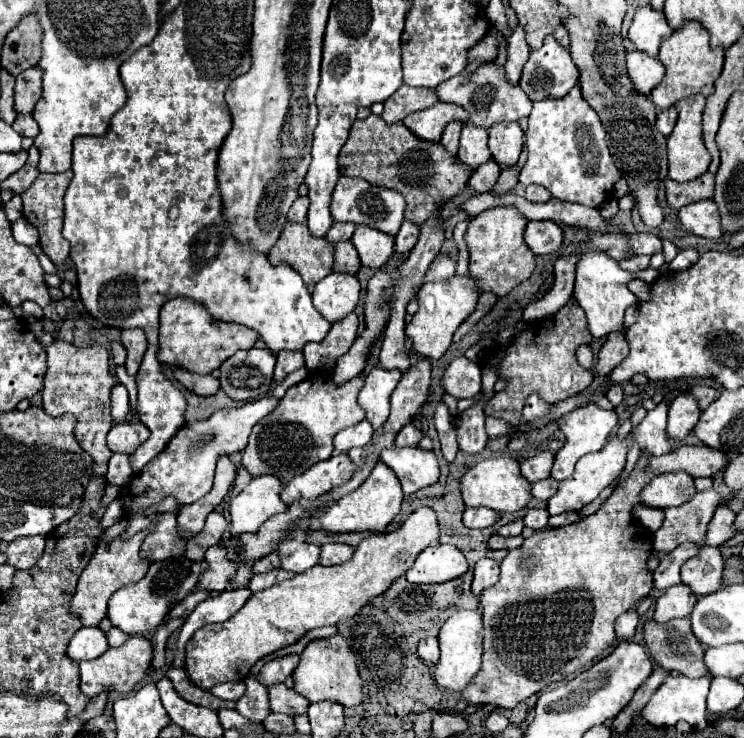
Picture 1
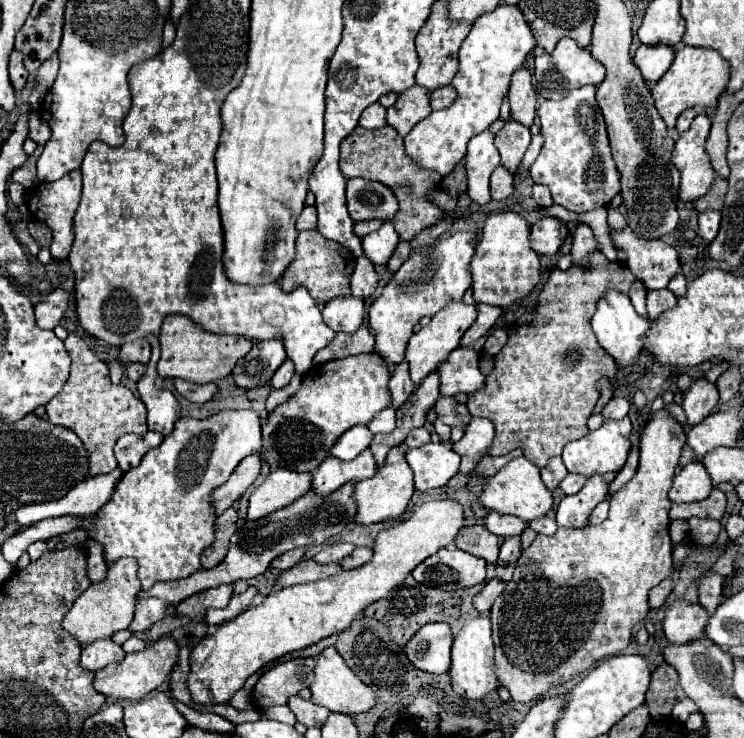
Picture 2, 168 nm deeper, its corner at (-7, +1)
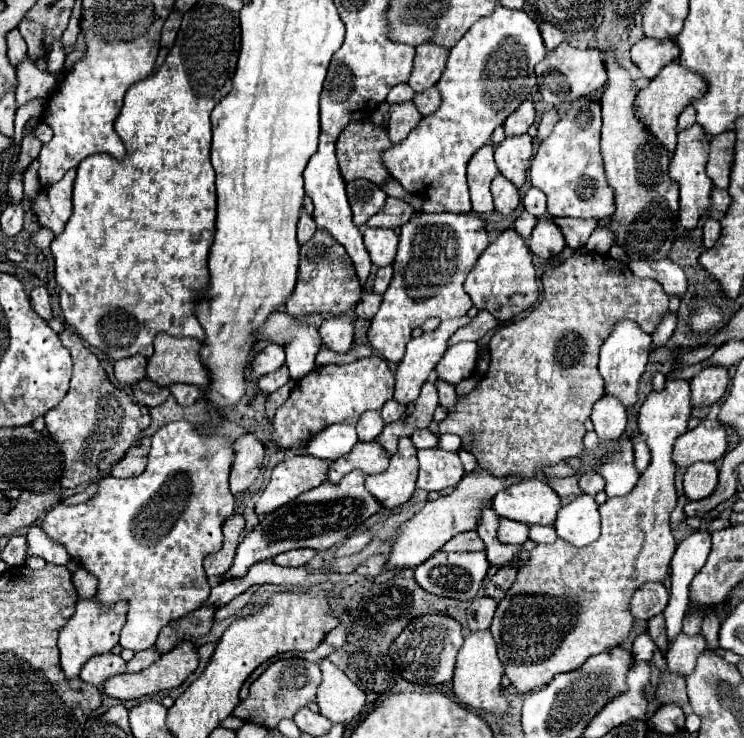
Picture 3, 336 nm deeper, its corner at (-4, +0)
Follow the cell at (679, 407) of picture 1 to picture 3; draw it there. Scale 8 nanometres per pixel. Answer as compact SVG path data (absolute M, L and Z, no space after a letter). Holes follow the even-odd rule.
M724 366L704 368L690 380L692 408L712 406L714 402L718 402L726 392L726 384L728 384L728 372Z

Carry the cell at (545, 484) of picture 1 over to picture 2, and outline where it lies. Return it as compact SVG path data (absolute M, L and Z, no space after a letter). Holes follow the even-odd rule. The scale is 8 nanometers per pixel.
M567 475L561 483L561 491L567 495L575 495L587 483L585 475Z

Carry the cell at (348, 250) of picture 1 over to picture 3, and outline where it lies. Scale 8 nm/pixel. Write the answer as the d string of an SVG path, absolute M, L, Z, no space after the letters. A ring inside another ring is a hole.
M364 290L360 302L358 302L356 308L354 308L354 310L356 310L356 316L358 316L358 318L366 318L366 320L370 320L370 318L376 314L380 302L382 302L382 296L380 296L380 294Z

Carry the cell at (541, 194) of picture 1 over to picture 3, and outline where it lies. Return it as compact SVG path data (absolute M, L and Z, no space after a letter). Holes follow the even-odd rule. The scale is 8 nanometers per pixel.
M530 188L524 196L524 208L534 214L534 216L544 216L546 214L546 196L538 188Z

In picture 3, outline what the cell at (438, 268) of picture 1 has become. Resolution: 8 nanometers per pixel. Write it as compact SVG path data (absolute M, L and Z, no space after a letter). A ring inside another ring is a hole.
M444 212L442 214L414 214L414 218L402 226L398 254L394 258L394 276L368 328L370 346L388 362L398 364L404 358L404 350L406 350L408 340L412 338L414 328L422 326L432 316L440 320L464 316L468 308L472 306L472 300L466 298L462 282L466 280L466 274L472 270L478 256L486 250L488 244L490 242L488 242L488 234L484 228L484 220L474 212L468 212L468 214L448 214L448 212L446 214Z

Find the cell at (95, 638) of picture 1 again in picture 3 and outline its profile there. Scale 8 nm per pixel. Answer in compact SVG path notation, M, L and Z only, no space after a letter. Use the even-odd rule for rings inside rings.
M104 652L100 656L92 656L84 668L80 670L80 678L84 682L90 682L94 686L102 686L104 680L108 680L114 674L122 674L126 672L126 662L122 656L112 654L112 652Z

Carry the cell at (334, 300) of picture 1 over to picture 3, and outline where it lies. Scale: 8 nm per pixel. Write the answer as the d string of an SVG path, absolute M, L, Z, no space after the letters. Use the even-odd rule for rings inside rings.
M348 314L326 318L320 326L320 336L326 348L336 352L348 352L354 342L354 320Z

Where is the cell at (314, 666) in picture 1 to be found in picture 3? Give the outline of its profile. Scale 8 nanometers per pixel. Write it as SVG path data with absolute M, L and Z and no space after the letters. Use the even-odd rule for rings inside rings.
M328 658L320 662L322 682L318 686L316 704L320 714L332 722L350 722L366 704L366 694Z

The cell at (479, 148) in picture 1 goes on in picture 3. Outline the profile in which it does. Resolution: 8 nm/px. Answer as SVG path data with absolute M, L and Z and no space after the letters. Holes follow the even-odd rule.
M486 144L484 148L476 150L472 160L468 162L468 186L470 186L472 212L484 214L494 210L490 182L496 174L498 174L498 168L494 162L494 146Z

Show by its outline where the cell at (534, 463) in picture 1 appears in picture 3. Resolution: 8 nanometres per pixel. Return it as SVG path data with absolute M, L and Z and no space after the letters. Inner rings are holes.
M552 476L552 478L548 478L546 482L548 482L548 486L550 486L560 498L568 498L568 496L578 496L578 494L582 494L582 490L578 488L576 476L568 476L568 478Z

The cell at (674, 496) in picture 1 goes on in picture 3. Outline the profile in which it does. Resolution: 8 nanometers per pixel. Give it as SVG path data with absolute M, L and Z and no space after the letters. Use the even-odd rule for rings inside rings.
M698 462L684 474L684 494L688 500L702 500L714 492L718 470L712 462Z

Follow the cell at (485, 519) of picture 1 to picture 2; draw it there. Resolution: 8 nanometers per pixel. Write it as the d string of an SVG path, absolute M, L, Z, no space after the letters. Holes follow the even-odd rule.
M491 511L485 519L485 527L497 535L497 537L513 537L513 535L521 535L525 529L527 529L527 523L521 521L519 517L513 517L513 515L501 515L501 513L495 513Z

